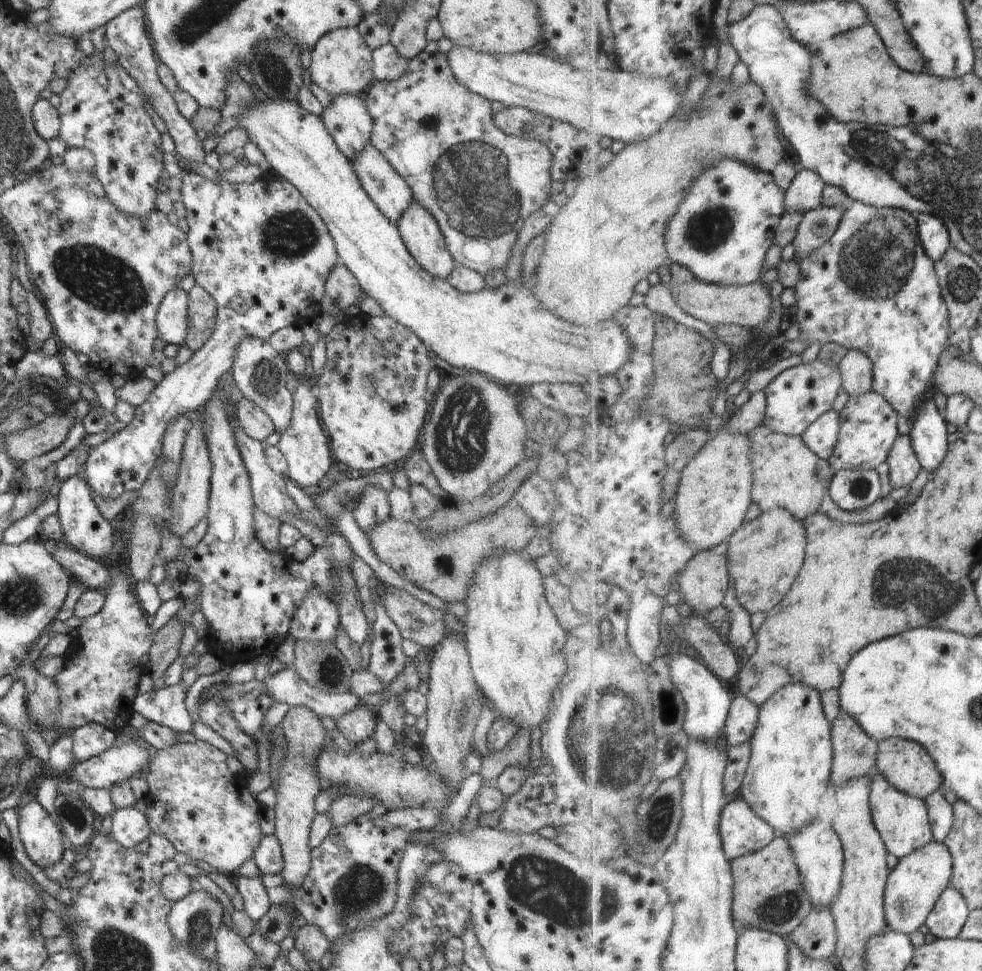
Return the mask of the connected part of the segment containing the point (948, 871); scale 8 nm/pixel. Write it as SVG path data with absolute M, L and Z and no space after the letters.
M934 841L899 859L886 885L885 907L889 928L907 935L914 934L916 930L925 930L929 916L951 886L954 867L953 852L945 842Z

